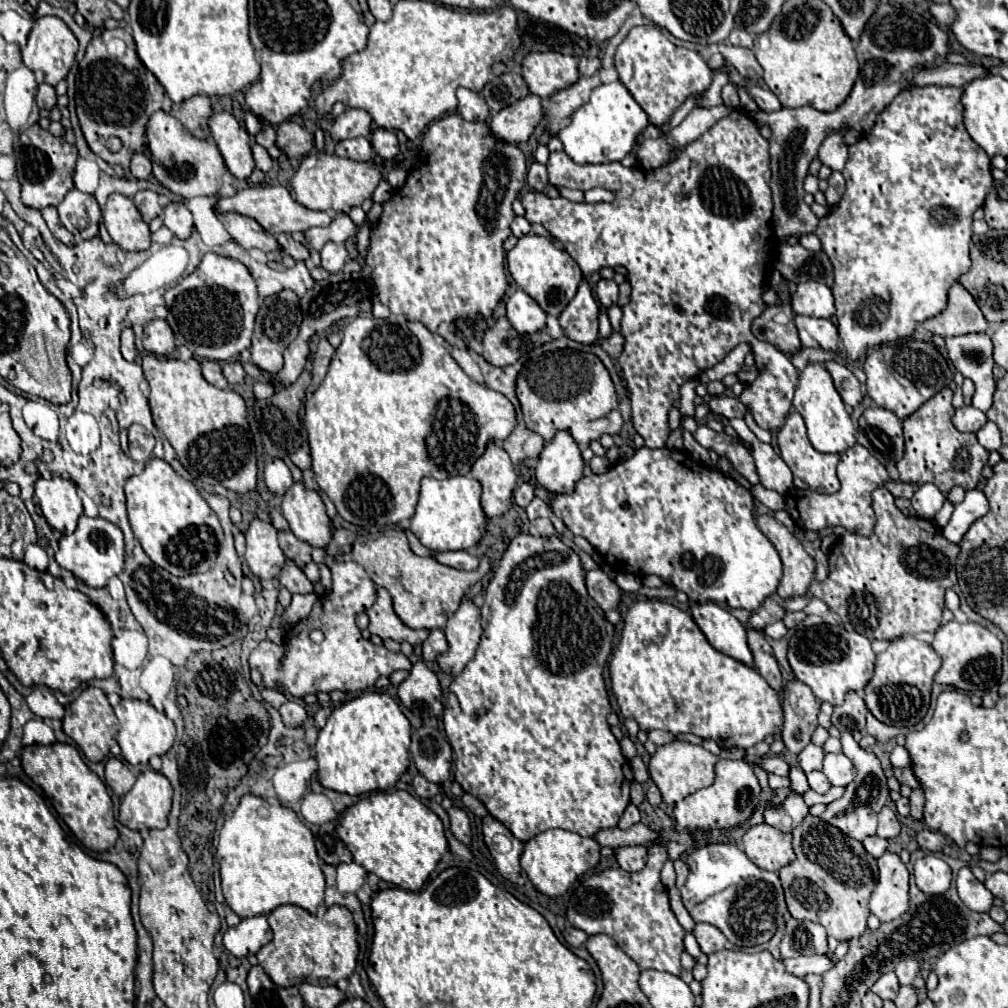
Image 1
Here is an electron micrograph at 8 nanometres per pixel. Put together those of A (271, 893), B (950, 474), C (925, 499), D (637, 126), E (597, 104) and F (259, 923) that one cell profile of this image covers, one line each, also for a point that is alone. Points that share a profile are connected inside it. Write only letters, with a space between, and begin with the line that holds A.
A
B
C
D E
F

